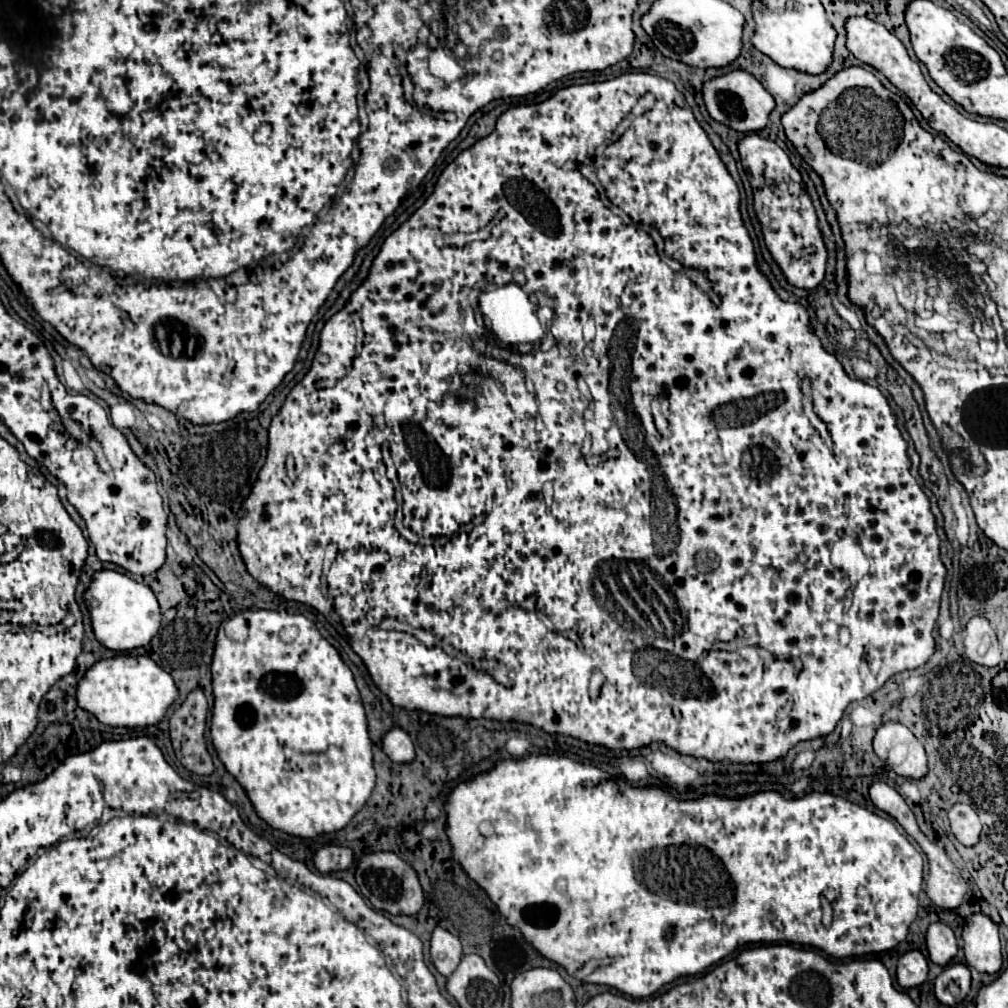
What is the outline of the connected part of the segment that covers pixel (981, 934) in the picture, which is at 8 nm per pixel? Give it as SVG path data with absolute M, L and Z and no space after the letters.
M975 913L963 925L963 951L971 967L981 973L997 973L1003 965L997 925L983 913Z

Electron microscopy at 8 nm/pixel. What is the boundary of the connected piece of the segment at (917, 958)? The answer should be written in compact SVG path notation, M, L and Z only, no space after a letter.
M907 951L897 963L897 983L901 987L917 987L927 979L929 967L921 951Z

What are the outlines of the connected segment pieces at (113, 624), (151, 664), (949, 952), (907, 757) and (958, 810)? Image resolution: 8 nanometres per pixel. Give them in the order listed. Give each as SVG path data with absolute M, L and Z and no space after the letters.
M97 571L89 589L85 591L87 603L91 603L91 623L97 641L113 651L131 651L145 647L161 627L161 609L151 587L117 571Z
M119 655L103 659L85 673L77 687L79 707L111 727L157 725L177 697L179 691L171 673L163 671L153 659L147 659L147 655Z
M931 923L927 929L929 959L937 965L947 965L959 951L955 933L945 923Z
M885 723L873 739L875 753L897 775L907 779L923 779L929 771L927 753L919 739L901 723Z
M955 803L949 809L949 821L951 821L951 831L953 835L963 843L963 845L975 845L981 835L981 823L975 813L975 809L967 803Z

